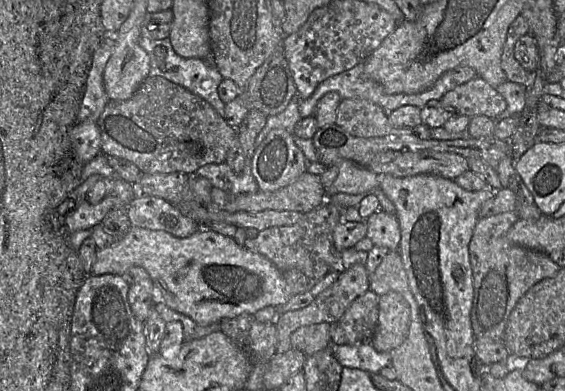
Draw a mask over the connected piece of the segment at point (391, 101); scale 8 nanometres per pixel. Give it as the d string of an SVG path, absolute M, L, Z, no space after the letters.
M360 62L351 69L348 69L342 73L334 75L323 82L321 82L313 94L305 99L299 101L299 112L301 117L311 117L314 114L316 105L318 101L321 99L323 95L330 91L337 92L339 94L340 99L350 99L350 98L363 98L367 99L370 102L379 105L382 107L385 112L389 115L393 110L405 106L405 105L413 105L422 109L430 100L440 100L445 93L454 89L458 84L454 81L452 76L452 71L448 71L444 73L436 82L435 84L417 94L393 94L389 95L386 94L383 90L383 87L376 81L369 79L364 73L364 62Z

